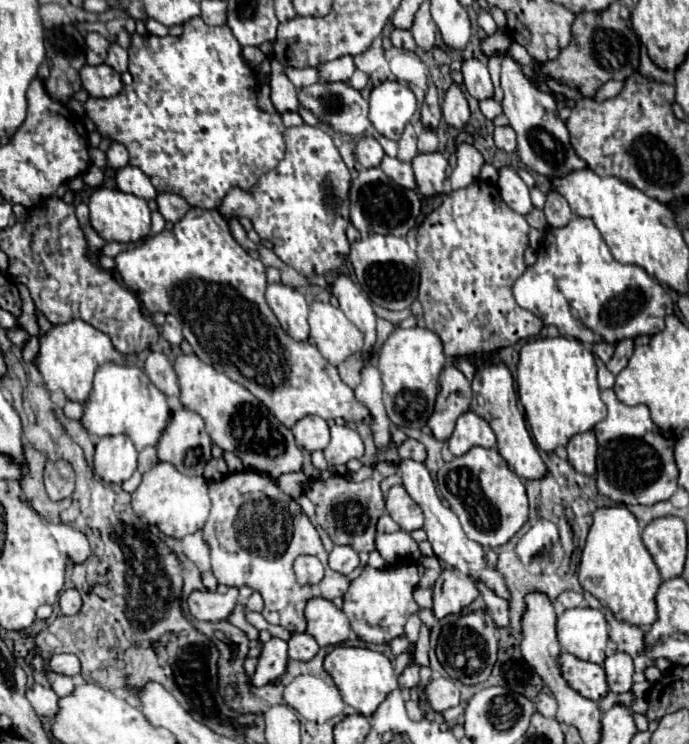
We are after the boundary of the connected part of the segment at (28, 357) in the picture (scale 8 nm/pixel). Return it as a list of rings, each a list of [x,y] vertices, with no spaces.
[[[33,336],[33,338],[25,344],[25,348],[23,348],[23,360],[29,362],[29,364],[35,364],[37,354],[39,354],[39,340]]]

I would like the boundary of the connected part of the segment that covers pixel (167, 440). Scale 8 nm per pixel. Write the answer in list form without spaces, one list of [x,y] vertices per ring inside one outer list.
[[[185,408],[175,410],[171,414],[167,430],[157,444],[157,456],[161,462],[173,464],[179,472],[185,472],[187,476],[201,476],[205,464],[211,460],[211,438],[205,432],[201,416],[195,412],[187,412]]]

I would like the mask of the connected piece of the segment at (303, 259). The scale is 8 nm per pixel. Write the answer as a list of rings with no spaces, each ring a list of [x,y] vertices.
[[[301,124],[295,128],[285,128],[285,158],[277,164],[277,168],[265,172],[261,180],[249,190],[231,188],[225,194],[225,200],[219,204],[221,216],[225,220],[231,218],[249,218],[259,238],[265,238],[273,244],[273,252],[289,266],[293,266],[303,276],[313,274],[335,274],[339,272],[345,256],[351,250],[351,244],[345,236],[349,226],[349,188],[351,188],[351,172],[345,166],[339,150],[335,148],[331,136],[319,126]]]

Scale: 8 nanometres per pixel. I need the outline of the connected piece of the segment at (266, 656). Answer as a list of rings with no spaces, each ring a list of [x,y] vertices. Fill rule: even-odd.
[[[271,638],[267,644],[263,644],[263,652],[259,656],[259,664],[251,678],[251,684],[263,686],[263,684],[275,682],[285,674],[287,662],[289,662],[287,642],[279,638]]]

